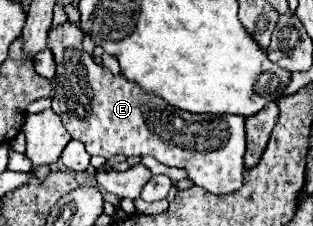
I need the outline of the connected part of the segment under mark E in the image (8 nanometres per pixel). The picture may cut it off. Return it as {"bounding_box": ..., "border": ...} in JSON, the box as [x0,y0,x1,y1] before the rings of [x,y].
{"bounding_box":[48,23,246,195],"border":[[[64,23],[62,27],[50,29],[48,33],[48,47],[52,49],[58,65],[52,109],[60,115],[72,139],[82,141],[90,155],[100,155],[104,159],[110,159],[120,153],[126,157],[152,155],[162,165],[184,169],[194,185],[214,195],[226,195],[242,187],[242,161],[246,153],[246,131],[242,129],[242,121],[246,119],[242,119],[242,115],[194,115],[176,109],[168,105],[162,97],[154,93],[144,93],[138,83],[128,81],[122,75],[112,75],[110,69],[106,69],[104,65],[96,65],[94,59],[82,49],[82,37],[84,33],[72,23]]]}

